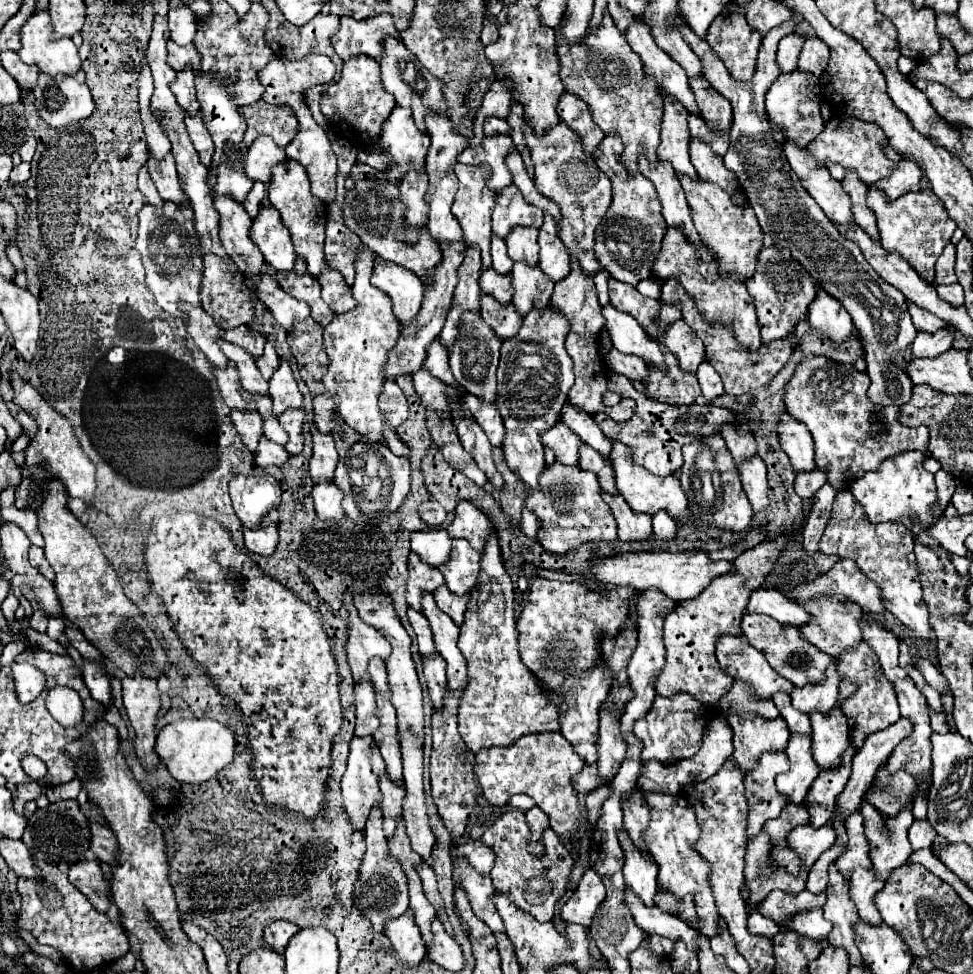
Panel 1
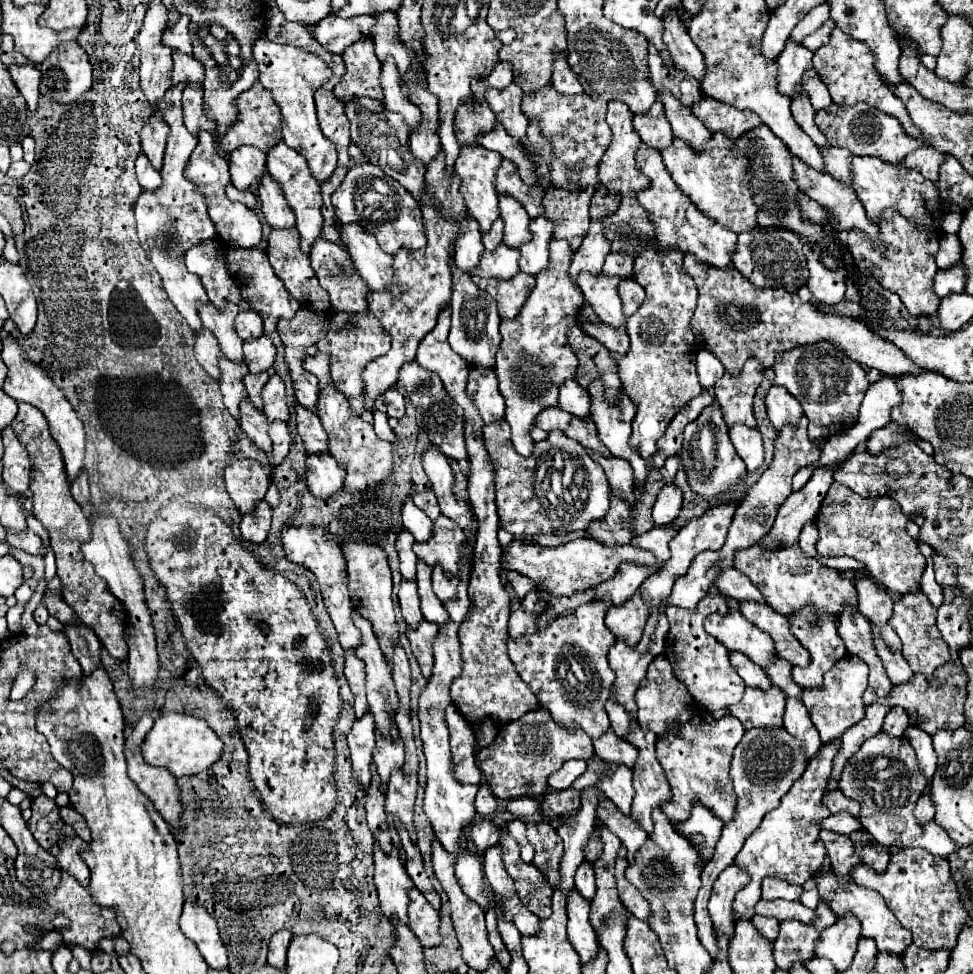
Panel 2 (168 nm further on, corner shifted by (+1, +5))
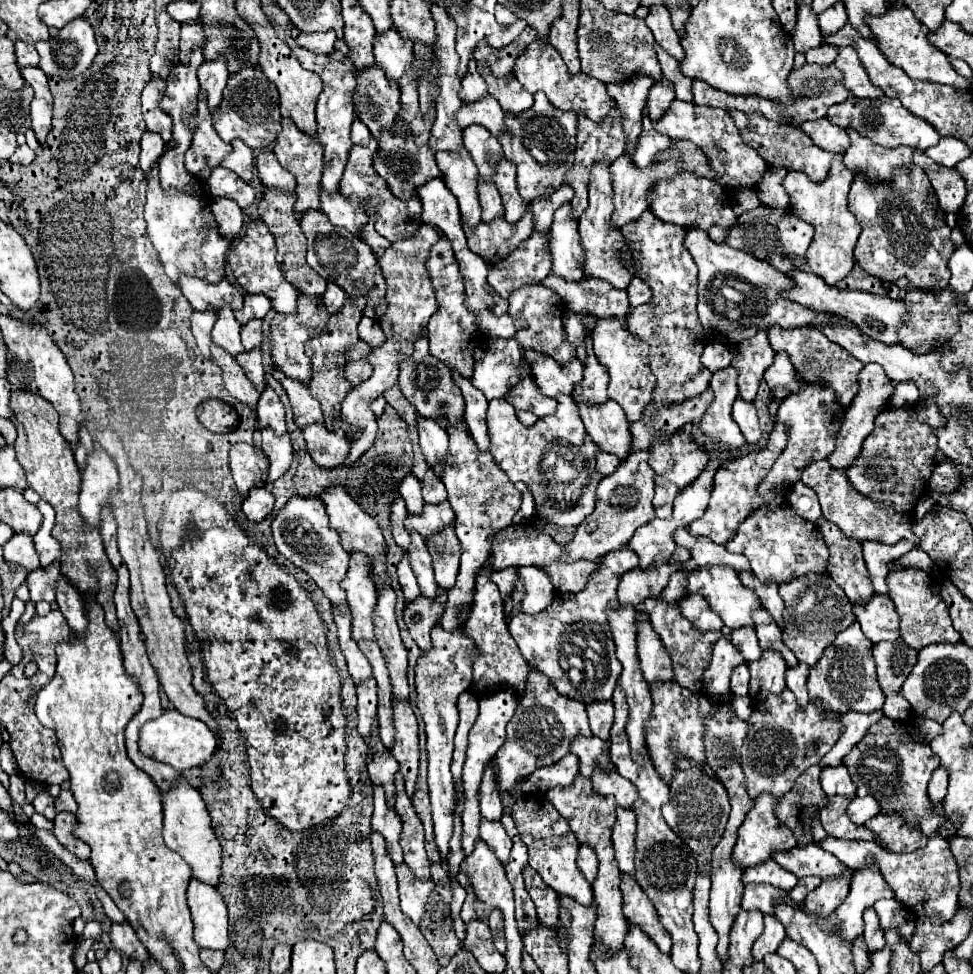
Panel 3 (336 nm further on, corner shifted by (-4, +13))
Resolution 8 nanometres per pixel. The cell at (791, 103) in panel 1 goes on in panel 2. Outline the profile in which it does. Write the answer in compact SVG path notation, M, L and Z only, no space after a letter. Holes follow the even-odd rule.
M786 44L784 52L778 56L778 92L786 94L790 100L798 98L800 94L806 94L802 76L812 68L812 52L804 46L790 46Z

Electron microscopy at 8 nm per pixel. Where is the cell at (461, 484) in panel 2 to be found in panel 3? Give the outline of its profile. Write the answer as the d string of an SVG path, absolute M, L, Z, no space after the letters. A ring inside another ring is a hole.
M459 420L459 424L455 426L447 426L447 434L449 434L449 452L441 458L443 464L441 480L449 494L447 500L451 502L451 508L457 514L455 532L461 542L463 554L457 582L447 592L447 602L443 604L443 618L439 620L439 624L445 630L455 630L459 610L463 606L469 606L469 602L473 600L473 584L477 570L481 570L487 558L491 556L493 538L513 522L513 516L521 506L521 494L507 478L507 474L503 474L503 470L495 466L491 454L477 448L463 420Z

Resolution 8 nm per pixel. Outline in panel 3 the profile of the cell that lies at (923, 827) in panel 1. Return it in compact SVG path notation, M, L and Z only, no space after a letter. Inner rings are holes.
M939 766L935 772L933 772L933 776L931 776L931 780L929 780L929 798L933 800L933 802L941 802L943 798L945 798L945 794L947 794L947 780L949 780L949 774L947 774L947 770L943 768L943 766Z

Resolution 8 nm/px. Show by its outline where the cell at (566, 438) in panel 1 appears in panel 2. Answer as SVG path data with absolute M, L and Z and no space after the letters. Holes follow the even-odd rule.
M556 408L556 410L544 410L542 414L538 414L538 418L536 418L534 424L538 428L546 430L546 432L552 432L552 430L564 432L568 428L570 420L572 420L572 414L566 414L564 410Z

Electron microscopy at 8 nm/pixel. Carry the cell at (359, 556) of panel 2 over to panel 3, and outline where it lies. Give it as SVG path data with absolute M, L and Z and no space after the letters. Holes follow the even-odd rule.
M329 486L321 496L329 526L339 530L347 552L365 552L369 558L387 550L379 524L347 494L343 486Z

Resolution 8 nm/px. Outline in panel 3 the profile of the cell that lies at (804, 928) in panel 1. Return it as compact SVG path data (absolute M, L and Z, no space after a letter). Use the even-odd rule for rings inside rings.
M747 884L743 898L741 898L741 908L743 910L759 910L763 914L773 914L773 906L777 900L791 900L787 892L767 886L767 884Z

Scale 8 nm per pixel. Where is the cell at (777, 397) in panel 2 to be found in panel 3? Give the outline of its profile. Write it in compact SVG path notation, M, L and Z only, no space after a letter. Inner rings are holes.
M783 352L775 354L775 360L767 368L763 378L771 390L775 390L777 386L783 386L785 390L789 390L789 394L793 394L795 390L801 388L801 384L795 380L795 368L793 368L791 360L787 358L787 354L783 354Z

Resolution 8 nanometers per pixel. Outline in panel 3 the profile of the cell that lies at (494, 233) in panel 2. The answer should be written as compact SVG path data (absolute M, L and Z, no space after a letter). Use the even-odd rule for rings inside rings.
M477 176L477 196L481 204L481 220L491 222L495 216L503 214L503 204L495 184L485 180L483 176Z

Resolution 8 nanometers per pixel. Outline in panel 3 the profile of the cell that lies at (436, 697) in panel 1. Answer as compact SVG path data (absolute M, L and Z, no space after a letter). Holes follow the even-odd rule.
M419 596L411 604L407 604L407 608L405 608L405 614L403 614L405 624L407 624L413 640L417 642L417 646L421 650L431 648L429 632L439 622L439 618L443 616L443 604L445 604L445 600Z

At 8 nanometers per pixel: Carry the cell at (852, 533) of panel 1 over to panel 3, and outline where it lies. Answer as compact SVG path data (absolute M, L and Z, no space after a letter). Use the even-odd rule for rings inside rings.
M827 460L807 466L803 470L801 480L807 486L811 486L815 490L815 494L819 496L823 516L827 520L835 522L843 530L843 534L847 534L847 538L855 538L859 542L877 540L877 542L883 542L883 544L895 544L901 538L909 538L911 542L915 542L915 534L911 534L909 516L895 514L891 510L891 506L879 506L879 502L871 502L869 498L859 496L859 492L855 492L855 488L847 482L845 470L833 468Z

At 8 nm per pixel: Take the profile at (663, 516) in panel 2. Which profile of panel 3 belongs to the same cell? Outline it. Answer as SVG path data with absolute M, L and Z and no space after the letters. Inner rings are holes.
M675 432L669 440L655 440L649 446L649 466L655 470L655 498L653 508L657 518L671 518L675 496L689 486L707 466L709 454L693 438L681 438L681 432Z

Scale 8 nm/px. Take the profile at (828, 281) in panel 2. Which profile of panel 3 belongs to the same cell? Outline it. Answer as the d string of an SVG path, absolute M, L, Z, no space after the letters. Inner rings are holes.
M843 152L835 154L831 170L823 182L813 182L803 172L789 172L783 180L783 188L791 198L789 202L791 214L815 228L807 254L803 258L793 256L791 262L795 264L795 268L803 272L819 274L831 286L835 286L839 280L843 280L851 272L855 264L853 248L861 234L861 226L855 220L855 216L849 212L849 202L847 202L847 190L851 182L853 182L853 170L849 170L843 164Z

